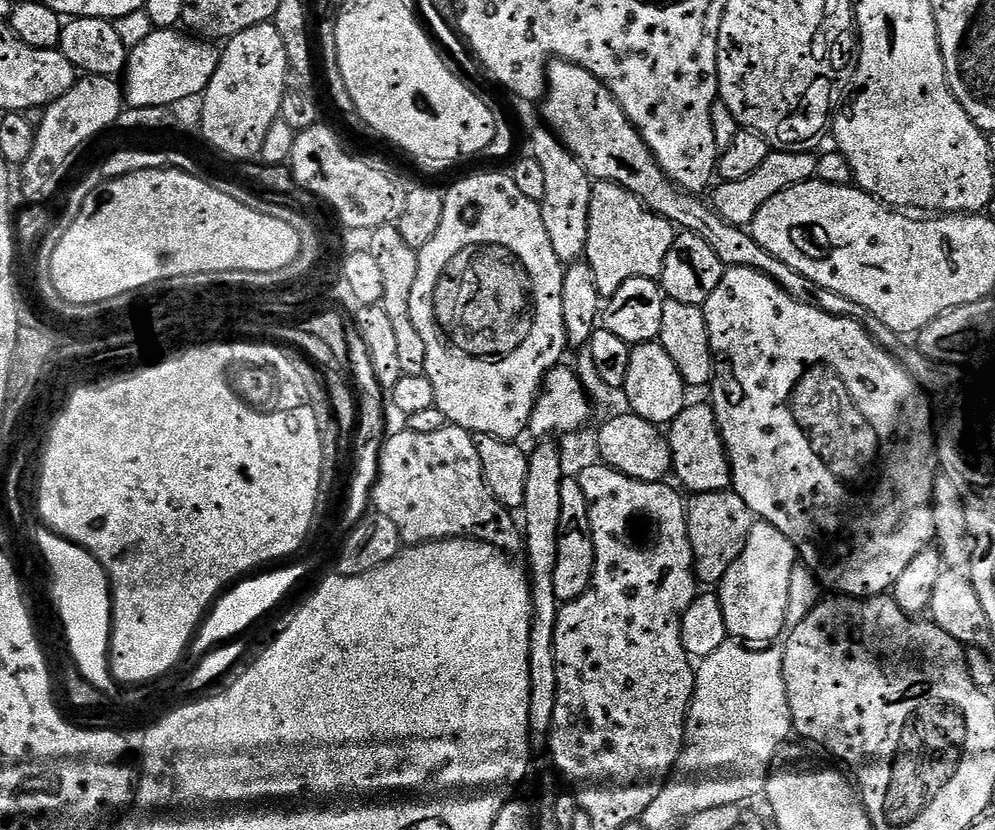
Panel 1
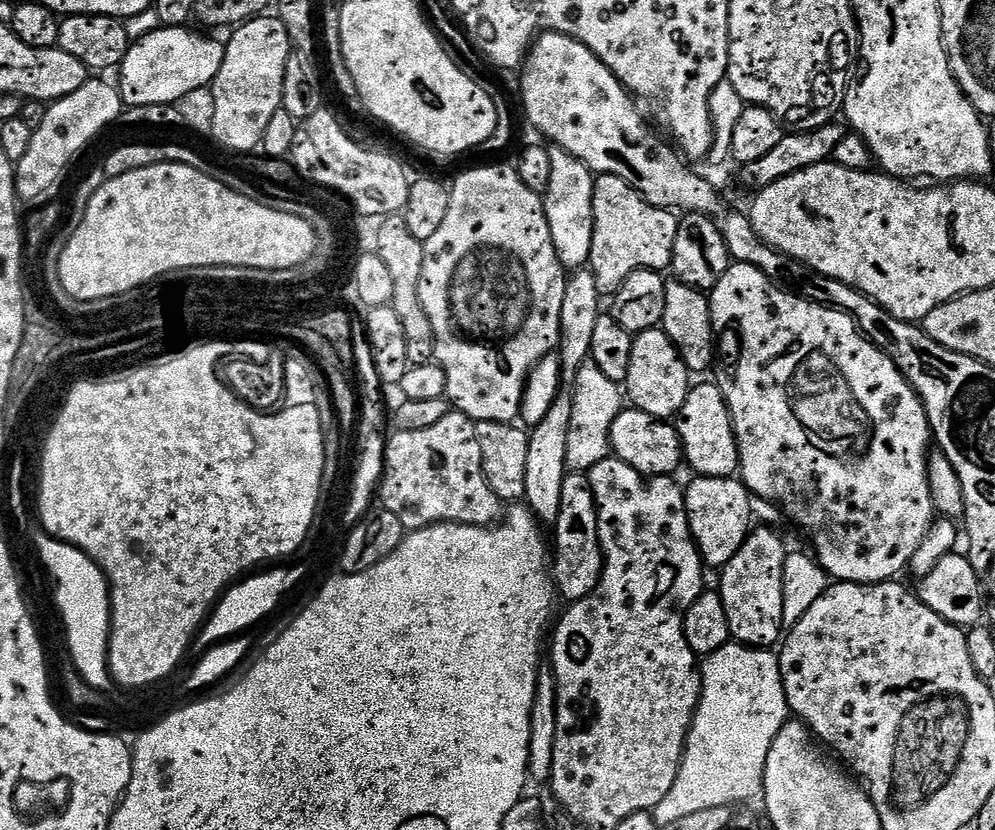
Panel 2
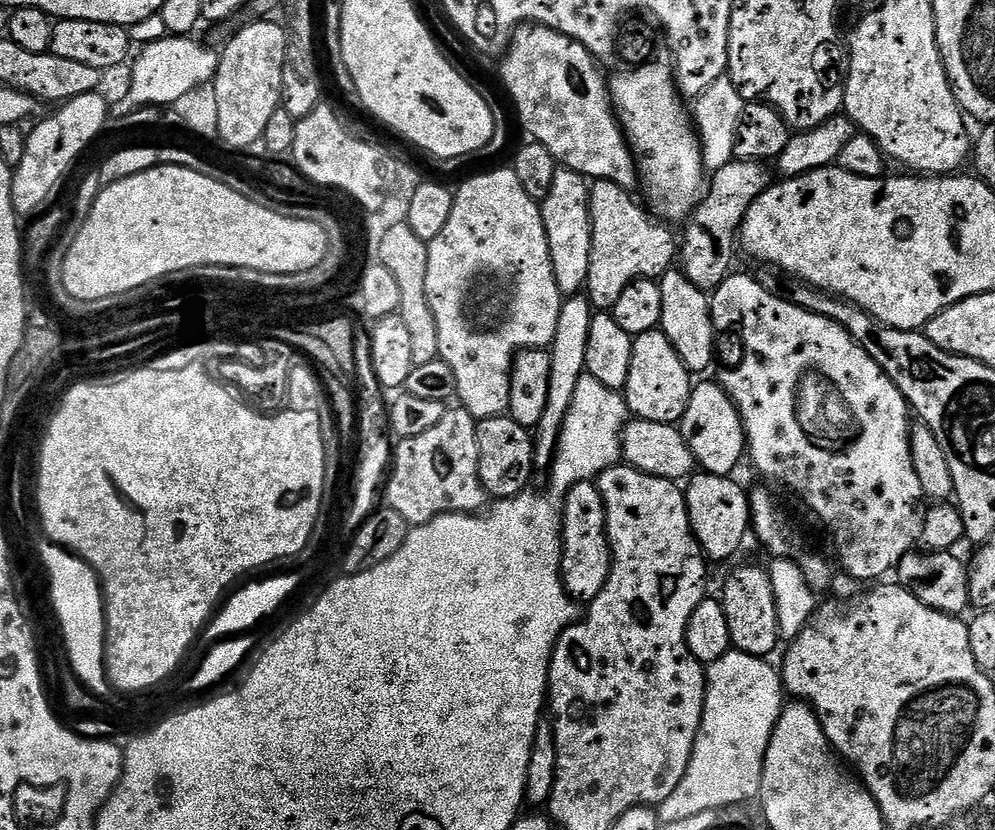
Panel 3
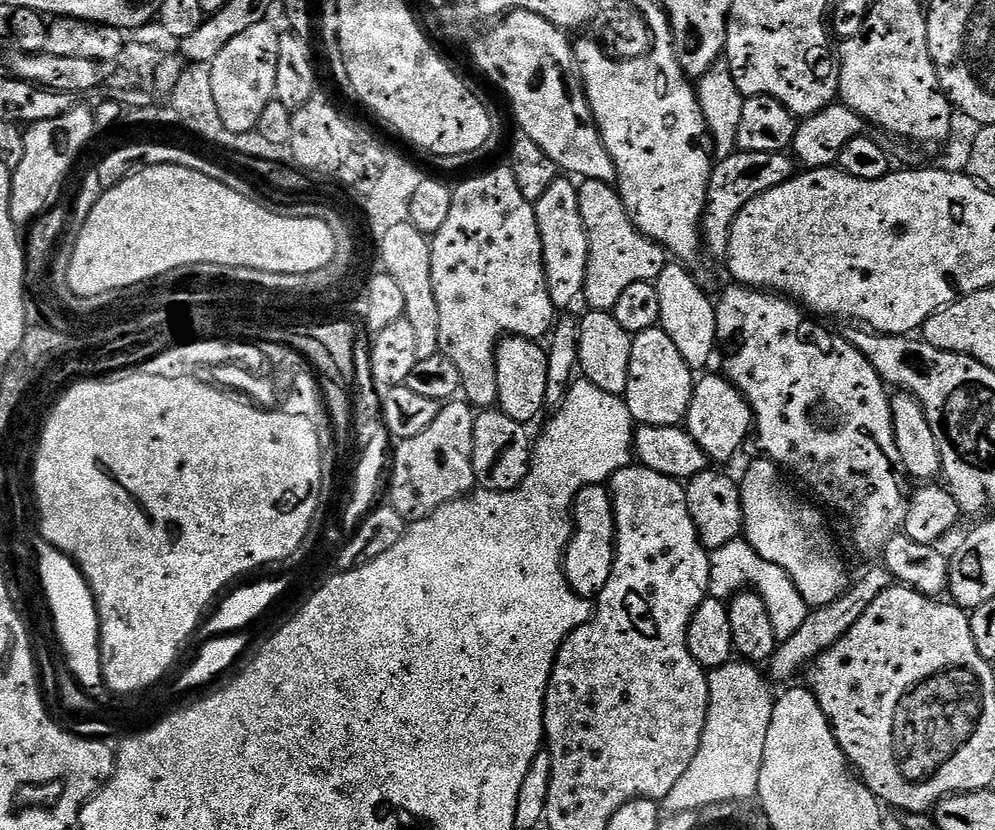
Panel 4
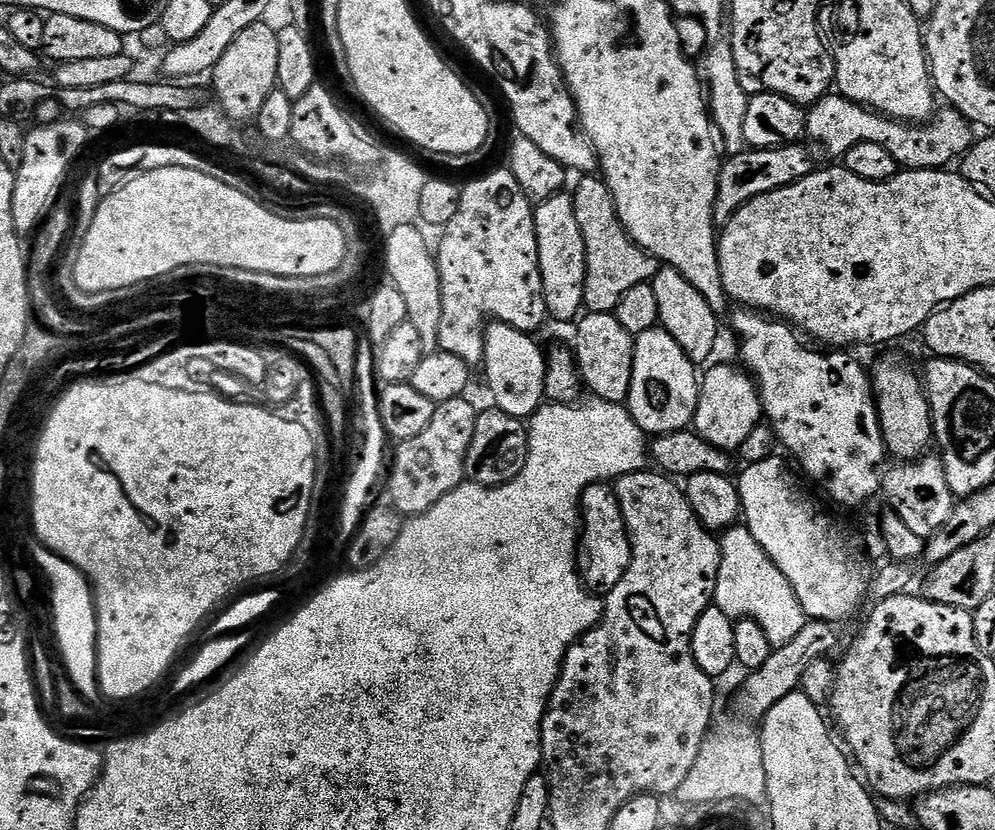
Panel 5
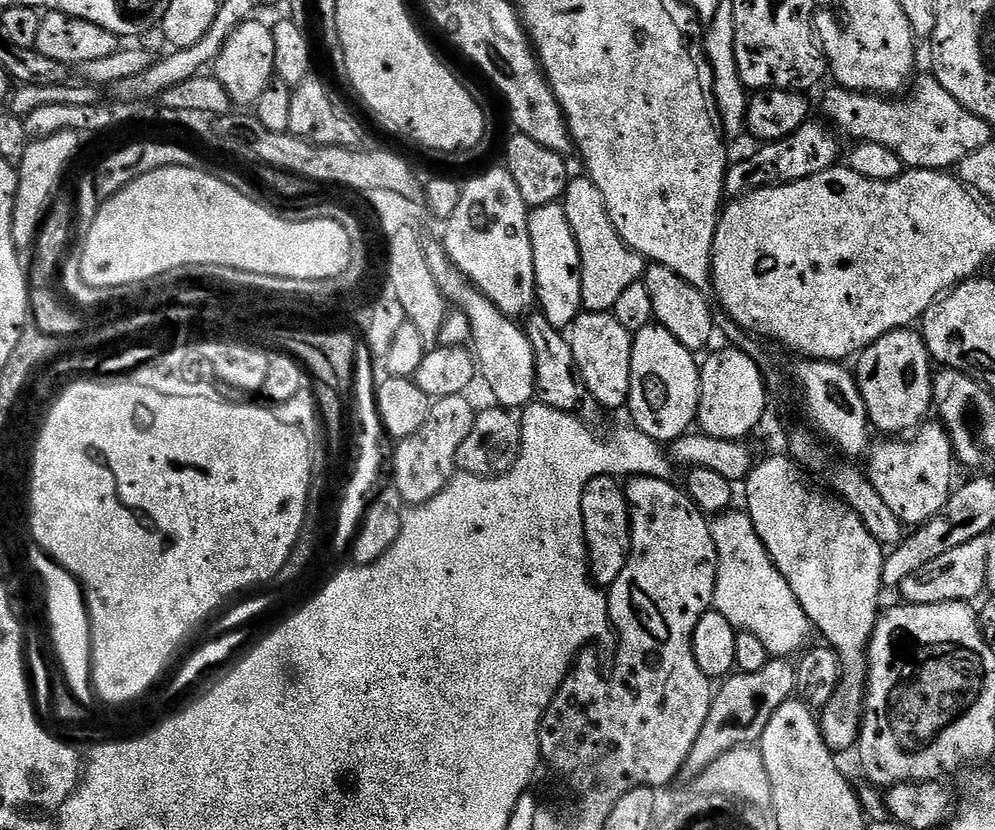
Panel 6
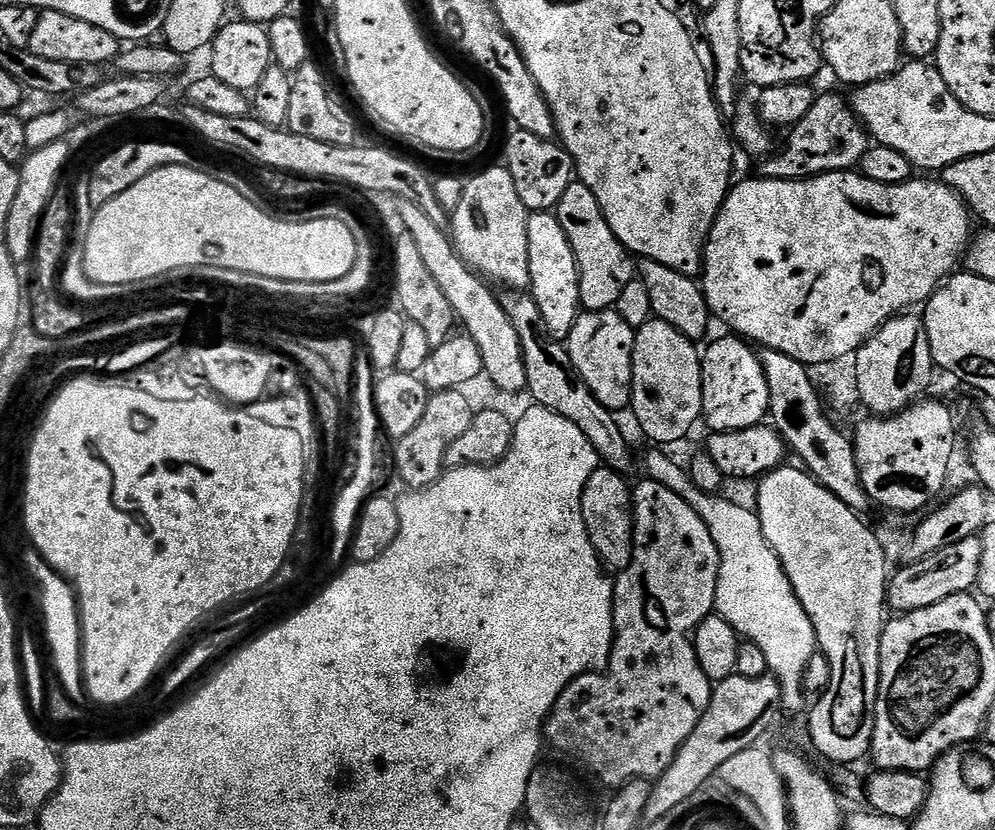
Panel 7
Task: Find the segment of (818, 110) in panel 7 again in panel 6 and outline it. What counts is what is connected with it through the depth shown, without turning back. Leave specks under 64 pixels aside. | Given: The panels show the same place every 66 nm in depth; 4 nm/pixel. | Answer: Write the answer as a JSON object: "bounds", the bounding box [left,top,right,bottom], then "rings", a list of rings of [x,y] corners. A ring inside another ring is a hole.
{"bounds":[724,122,841,198],"rings":[[[815,122],[804,124],[786,138],[757,147],[760,149],[753,156],[748,156],[737,164],[735,161],[724,175],[725,193],[732,198],[744,196],[759,188],[772,188],[776,184],[793,184],[795,180],[809,180],[814,174],[837,167],[839,160],[836,159],[840,156],[841,141],[835,135],[827,136],[824,133],[825,125],[820,124]]]}

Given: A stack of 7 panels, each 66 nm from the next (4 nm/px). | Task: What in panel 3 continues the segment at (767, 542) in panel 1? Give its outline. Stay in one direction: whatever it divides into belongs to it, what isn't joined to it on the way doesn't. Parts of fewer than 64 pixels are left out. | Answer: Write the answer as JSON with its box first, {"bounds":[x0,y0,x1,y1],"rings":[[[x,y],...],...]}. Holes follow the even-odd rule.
{"bounds":[722,567,781,657],"rings":[[[767,567],[734,569],[724,584],[722,603],[729,626],[731,647],[751,656],[771,657],[771,652],[775,650],[776,644],[781,643],[781,638],[778,606],[774,590],[771,589]]]}

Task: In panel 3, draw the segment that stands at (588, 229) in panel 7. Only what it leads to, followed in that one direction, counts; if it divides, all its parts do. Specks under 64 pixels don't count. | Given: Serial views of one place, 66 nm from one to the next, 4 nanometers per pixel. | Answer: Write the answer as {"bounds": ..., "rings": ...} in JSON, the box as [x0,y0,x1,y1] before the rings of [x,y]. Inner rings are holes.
{"bounds":[586,180,678,310],"rings":[[[597,180],[588,189],[592,245],[586,295],[596,310],[611,310],[630,282],[656,280],[678,260],[677,233],[675,236],[667,223],[653,219],[647,207],[639,208],[632,195],[629,189],[606,180]]]}

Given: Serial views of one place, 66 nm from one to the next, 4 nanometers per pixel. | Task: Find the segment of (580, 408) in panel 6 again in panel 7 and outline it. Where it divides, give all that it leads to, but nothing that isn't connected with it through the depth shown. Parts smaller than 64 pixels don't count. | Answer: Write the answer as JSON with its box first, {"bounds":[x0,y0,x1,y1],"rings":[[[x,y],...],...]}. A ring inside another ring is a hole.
{"bounds":[499,290,632,474],"rings":[[[512,290],[504,296],[501,295],[499,302],[501,307],[504,308],[504,313],[508,315],[510,326],[520,337],[520,353],[524,363],[527,395],[532,395],[536,399],[533,401],[539,407],[554,410],[554,414],[560,414],[562,418],[572,422],[585,435],[590,446],[594,448],[601,461],[611,471],[621,474],[627,473],[627,468],[632,464],[632,452],[628,449],[627,442],[620,437],[620,432],[614,425],[604,425],[600,421],[600,415],[602,415],[600,404],[588,387],[581,384],[574,375],[568,362],[567,351],[559,343],[541,335],[544,329],[542,314],[535,302],[532,301],[531,295]]]}

